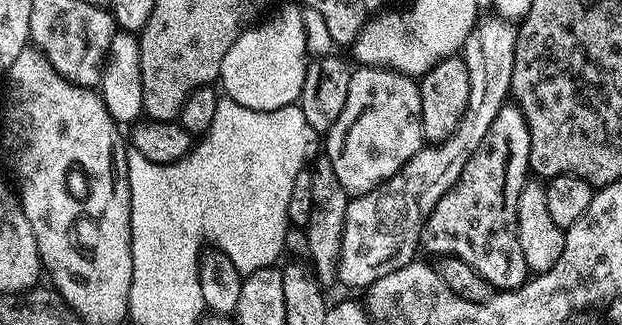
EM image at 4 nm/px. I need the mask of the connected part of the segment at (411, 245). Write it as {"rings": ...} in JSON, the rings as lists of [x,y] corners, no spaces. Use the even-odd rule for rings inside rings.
{"rings":[[[492,18],[482,19],[473,29],[463,49],[463,59],[469,75],[469,101],[465,107],[465,113],[456,131],[448,139],[436,143],[434,146],[422,147],[408,162],[403,165],[389,180],[383,181],[375,190],[371,190],[362,196],[352,197],[347,206],[346,220],[343,222],[341,234],[341,252],[336,263],[336,279],[342,280],[349,288],[361,288],[368,290],[379,278],[391,274],[391,270],[399,270],[403,266],[414,263],[413,256],[419,252],[421,244],[421,230],[425,227],[425,221],[435,210],[439,198],[455,186],[459,174],[463,174],[463,166],[475,150],[479,150],[479,142],[483,142],[483,134],[495,122],[495,114],[499,114],[501,108],[506,107],[511,93],[511,70],[515,62],[515,42],[517,41],[517,28],[508,20]]]}

